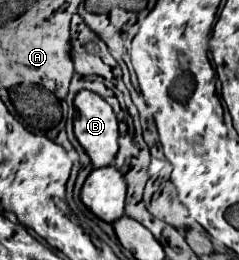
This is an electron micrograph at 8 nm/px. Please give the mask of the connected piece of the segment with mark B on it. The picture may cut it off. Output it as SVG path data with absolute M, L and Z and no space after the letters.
M81 90L75 96L75 138L89 154L93 168L109 166L117 154L117 116L95 92Z

